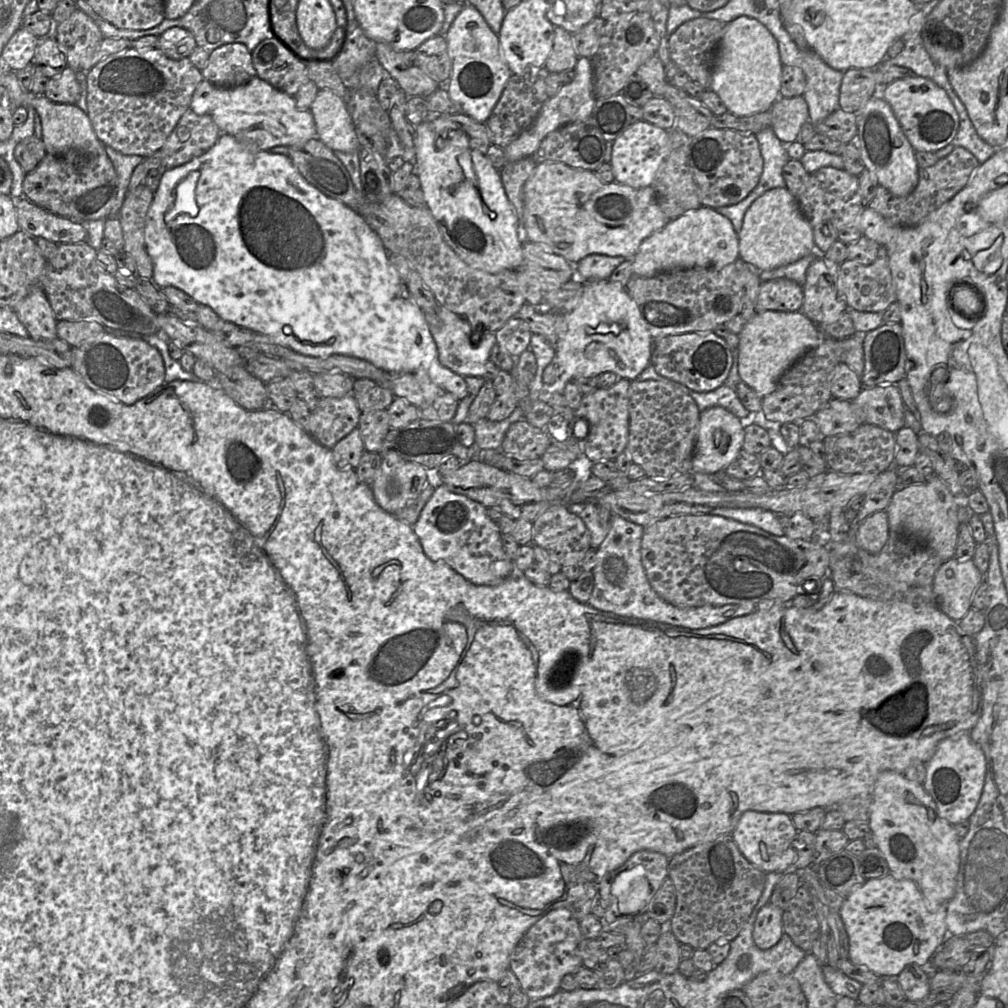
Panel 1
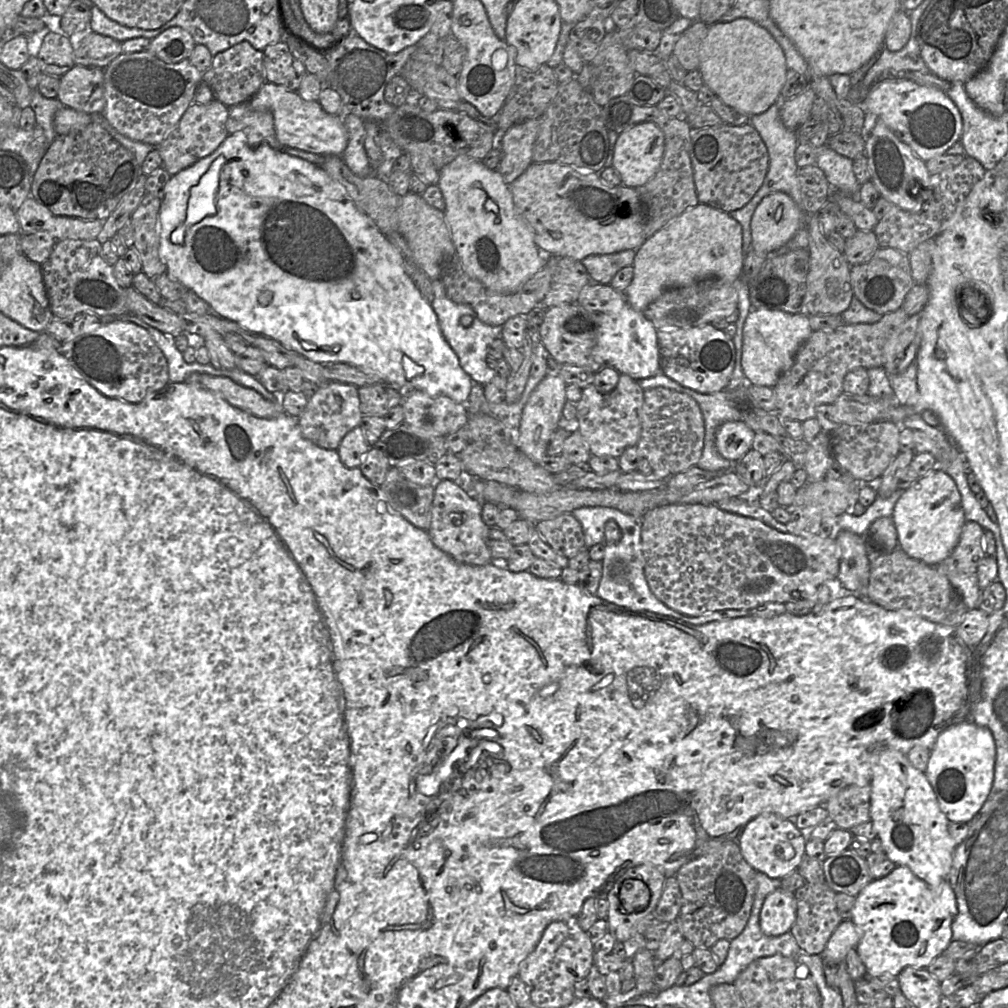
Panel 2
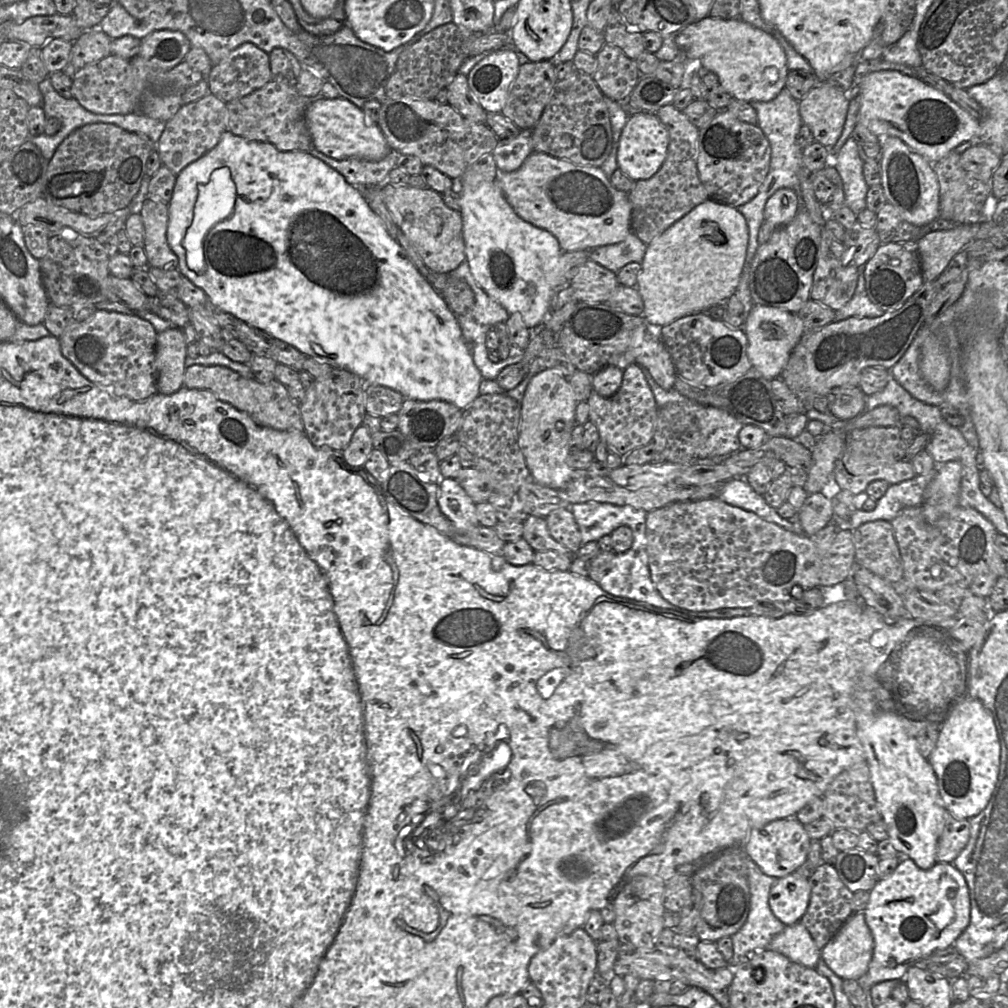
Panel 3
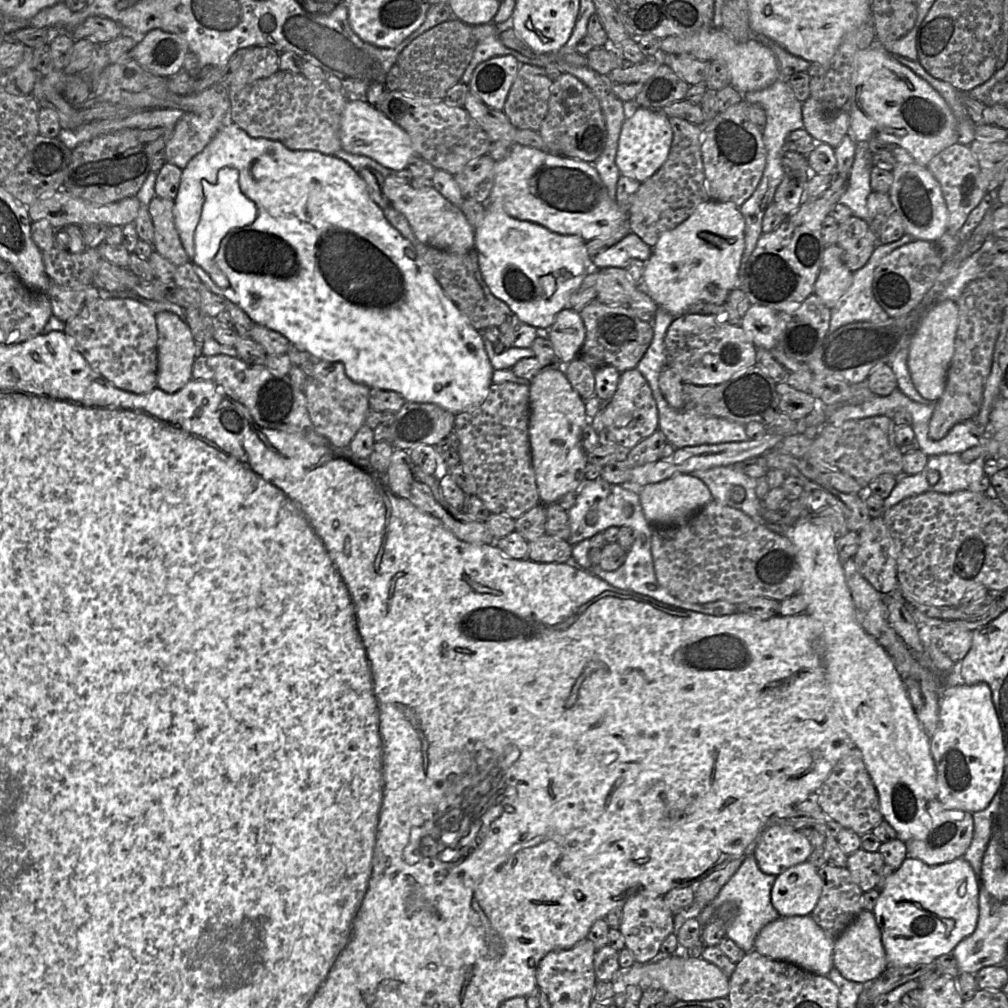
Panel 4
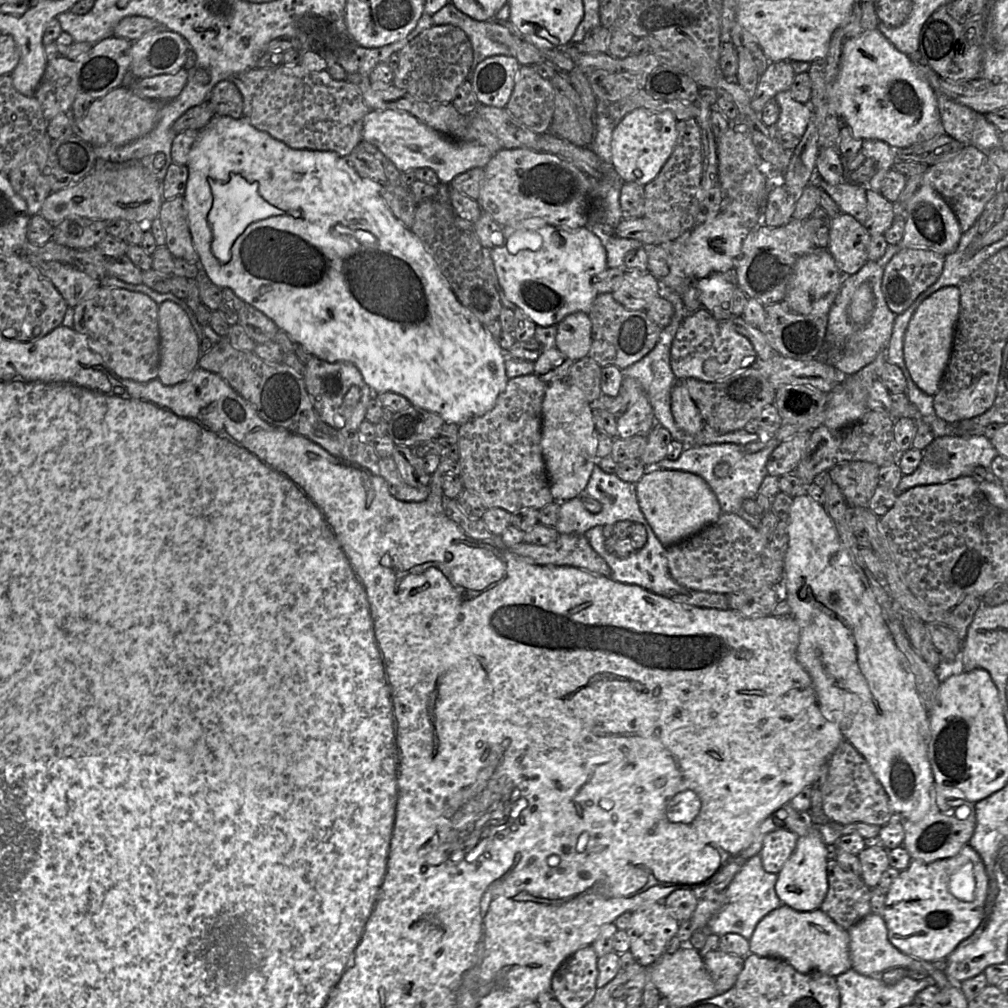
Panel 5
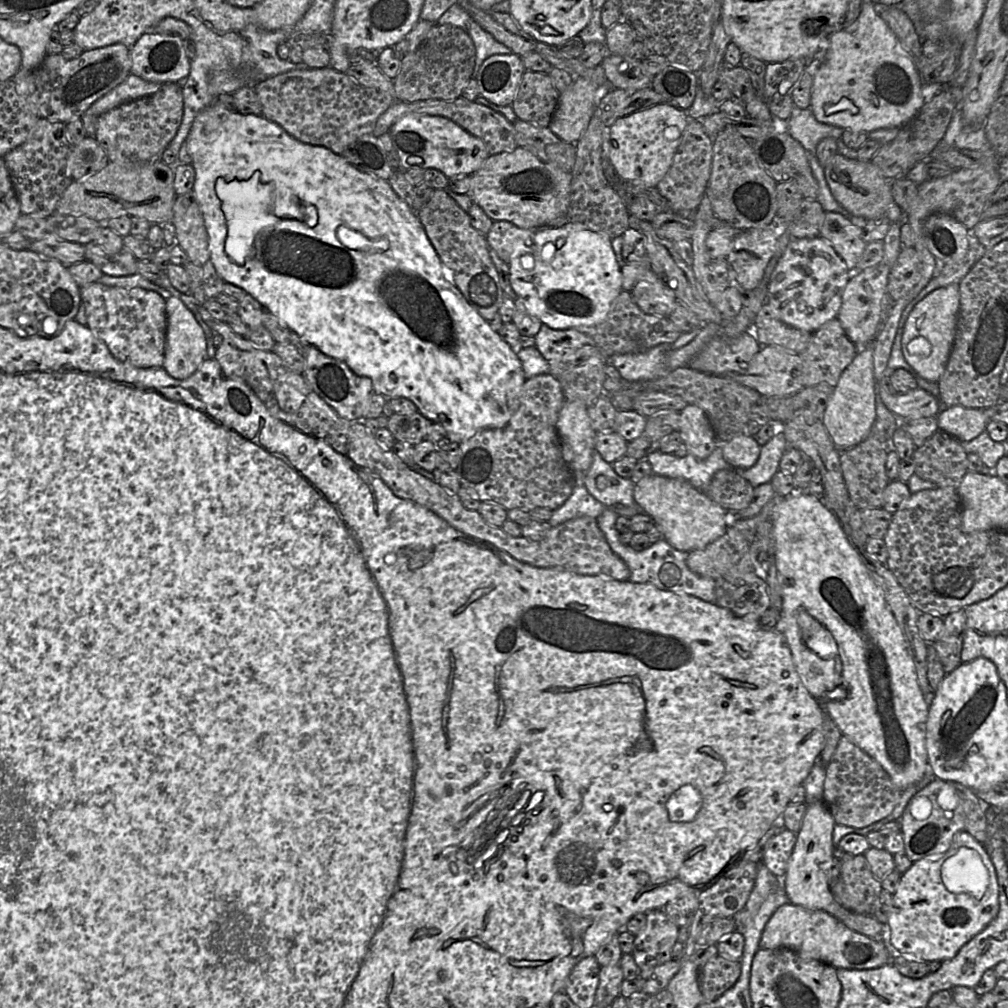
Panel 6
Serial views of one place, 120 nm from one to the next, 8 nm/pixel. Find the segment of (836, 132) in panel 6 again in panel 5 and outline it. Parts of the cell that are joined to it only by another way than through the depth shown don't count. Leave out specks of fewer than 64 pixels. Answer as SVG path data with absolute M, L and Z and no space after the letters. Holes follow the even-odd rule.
M790 90L778 93L774 100L780 109L776 128L801 140L811 119L811 107L794 100Z

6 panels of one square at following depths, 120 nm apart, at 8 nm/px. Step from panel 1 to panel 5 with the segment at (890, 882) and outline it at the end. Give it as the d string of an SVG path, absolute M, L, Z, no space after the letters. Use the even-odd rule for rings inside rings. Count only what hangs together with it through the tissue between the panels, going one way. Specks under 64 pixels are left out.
M969 844L953 857L932 862L912 859L886 893L882 918L890 943L902 953L924 961L948 958L980 925L988 888L983 860Z

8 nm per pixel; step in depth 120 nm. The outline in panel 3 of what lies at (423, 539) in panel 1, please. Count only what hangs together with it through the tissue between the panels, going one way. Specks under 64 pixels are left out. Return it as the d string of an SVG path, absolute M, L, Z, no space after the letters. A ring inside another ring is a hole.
M441 476L438 485L438 506L459 532L469 532L480 525L476 504L455 479Z

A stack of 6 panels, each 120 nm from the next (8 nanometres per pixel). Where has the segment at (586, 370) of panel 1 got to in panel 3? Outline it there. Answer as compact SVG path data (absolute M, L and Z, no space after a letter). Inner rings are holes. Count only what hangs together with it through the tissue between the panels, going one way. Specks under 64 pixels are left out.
M648 324L643 341L635 348L635 364L646 368L660 387L670 390L677 377L671 357L659 337L661 328Z

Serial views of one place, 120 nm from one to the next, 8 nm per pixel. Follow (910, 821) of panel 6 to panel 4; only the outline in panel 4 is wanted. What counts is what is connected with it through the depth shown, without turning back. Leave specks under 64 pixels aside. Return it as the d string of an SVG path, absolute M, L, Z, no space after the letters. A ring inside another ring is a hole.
M930 801L927 810L931 816L931 828L923 839L912 839L907 842L907 855L922 860L928 865L938 865L963 857L970 846L973 833L973 815L964 810L948 810L940 801Z

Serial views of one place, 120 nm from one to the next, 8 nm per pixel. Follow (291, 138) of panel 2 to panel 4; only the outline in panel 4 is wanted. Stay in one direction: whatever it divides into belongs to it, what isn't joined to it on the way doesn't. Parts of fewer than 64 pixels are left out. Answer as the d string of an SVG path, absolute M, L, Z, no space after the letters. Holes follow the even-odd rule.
M349 98L341 115L339 136L343 151L368 157L392 171L406 169L410 159L417 156L409 135L363 98Z

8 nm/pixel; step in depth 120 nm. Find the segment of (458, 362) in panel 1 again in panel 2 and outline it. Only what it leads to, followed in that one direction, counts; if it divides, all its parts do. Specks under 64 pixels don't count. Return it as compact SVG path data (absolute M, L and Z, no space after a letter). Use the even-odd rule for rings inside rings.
M433 280L433 301L431 308L436 316L440 332L448 343L450 348L458 357L460 366L472 379L472 387L468 399L466 400L466 407L469 415L473 415L480 409L480 397L483 394L484 385L487 384L497 371L490 369L486 364L487 347L497 338L501 338L503 326L491 326L483 323L477 317L474 310L469 305L457 304L453 302L446 294L441 280Z

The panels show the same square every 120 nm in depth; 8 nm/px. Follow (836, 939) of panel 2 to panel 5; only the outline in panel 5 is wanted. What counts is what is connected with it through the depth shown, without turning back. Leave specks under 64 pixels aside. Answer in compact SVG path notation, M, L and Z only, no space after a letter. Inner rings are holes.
M870 913L866 915L853 927L848 929L849 933L849 954L851 960L851 969L866 976L880 976L882 972L895 968L902 967L906 970L920 970L931 974L934 979L934 985L943 989L947 985L948 977L943 971L935 969L931 962L924 961L912 956L908 956L896 947L894 947L889 939L885 921L878 914Z

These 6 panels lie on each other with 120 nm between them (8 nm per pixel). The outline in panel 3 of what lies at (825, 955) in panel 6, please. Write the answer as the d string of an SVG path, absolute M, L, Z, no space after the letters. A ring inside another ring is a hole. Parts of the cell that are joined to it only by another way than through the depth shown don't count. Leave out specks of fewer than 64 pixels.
M800 922L785 926L781 933L773 937L767 950L778 952L810 969L815 969L821 953L808 930Z

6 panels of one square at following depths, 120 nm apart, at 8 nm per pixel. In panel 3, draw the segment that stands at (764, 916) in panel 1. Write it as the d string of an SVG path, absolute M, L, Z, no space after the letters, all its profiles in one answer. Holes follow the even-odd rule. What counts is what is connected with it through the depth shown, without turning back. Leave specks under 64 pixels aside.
M796 871L780 878L771 887L769 907L785 926L798 923L807 911L811 894L808 879Z

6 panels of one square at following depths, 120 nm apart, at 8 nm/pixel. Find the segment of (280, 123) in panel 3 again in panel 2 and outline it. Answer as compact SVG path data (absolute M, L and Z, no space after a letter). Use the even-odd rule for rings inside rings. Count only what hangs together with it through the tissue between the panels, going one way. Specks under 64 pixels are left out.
M241 103L234 107L230 107L226 128L227 128L228 135L244 136L245 141L251 147L257 147L262 143L267 143L271 148L280 150L280 151L282 151L284 148L291 148L291 147L282 146L277 140L276 134L275 134L275 128L274 128L273 115L268 111L253 109L249 103Z

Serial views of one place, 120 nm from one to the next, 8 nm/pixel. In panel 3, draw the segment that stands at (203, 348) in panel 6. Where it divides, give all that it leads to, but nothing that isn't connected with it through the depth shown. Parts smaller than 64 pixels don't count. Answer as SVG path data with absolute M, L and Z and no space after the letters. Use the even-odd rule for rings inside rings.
M172 327L157 334L155 370L158 394L172 395L183 388L186 349L180 328Z

